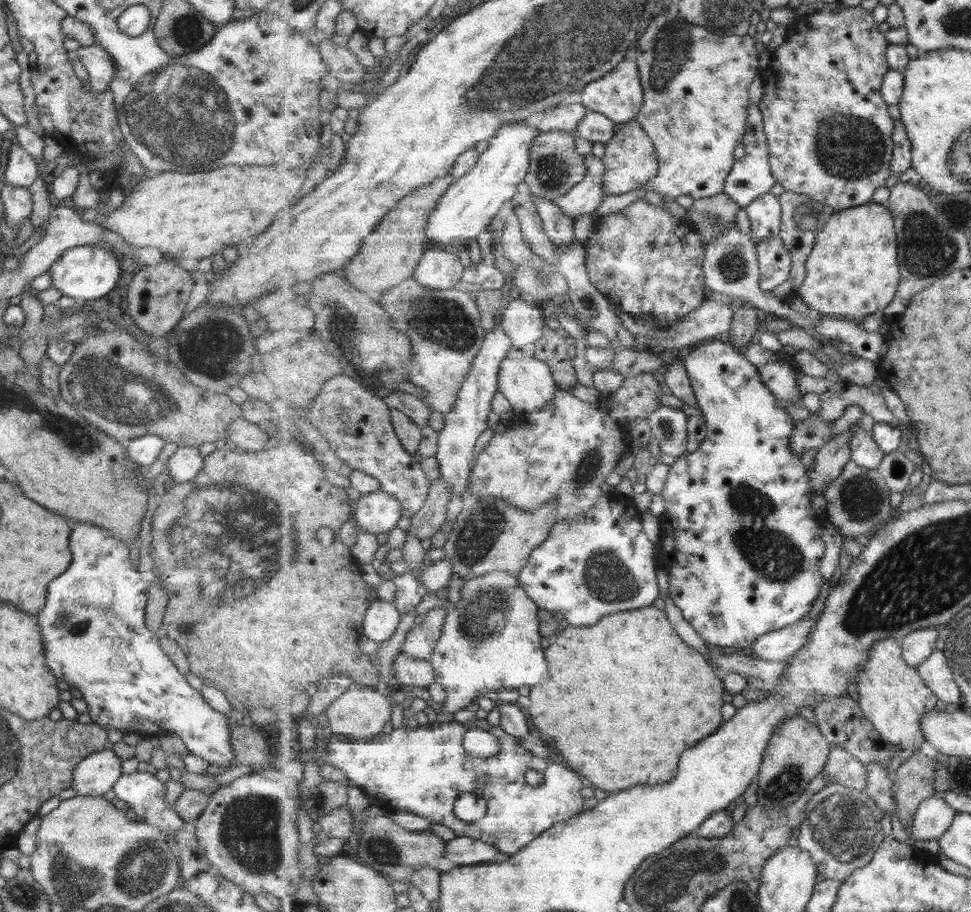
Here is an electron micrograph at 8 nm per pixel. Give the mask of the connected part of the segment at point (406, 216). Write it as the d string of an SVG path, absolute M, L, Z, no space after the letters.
M452 172L444 177L403 198L383 217L375 227L375 232L364 238L359 254L347 265L347 270L342 271L342 275L347 276L349 283L370 294L378 302L383 292L399 286L403 280L411 276L414 277L422 255L426 251L426 242L429 240L426 230L430 224L431 213L456 182Z

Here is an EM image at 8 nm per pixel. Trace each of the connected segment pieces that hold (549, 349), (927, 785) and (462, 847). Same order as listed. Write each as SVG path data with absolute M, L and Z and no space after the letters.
M546 326L544 335L533 344L530 351L535 358L551 367L559 389L572 391L579 384L571 349L567 346L565 337L559 336L555 330Z
M923 753L907 754L905 762L901 764L893 775L894 786L893 794L898 804L897 815L903 828L908 828L914 821L914 816L918 811L919 805L927 798L937 796L936 790L936 769L937 763L933 758L925 756Z
M462 836L446 842L444 856L455 866L464 866L488 863L489 861L500 862L504 861L508 855L483 840Z

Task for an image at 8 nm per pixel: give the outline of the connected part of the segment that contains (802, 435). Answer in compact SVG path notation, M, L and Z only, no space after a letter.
M811 413L809 418L796 421L792 434L792 449L800 457L803 452L817 448L819 450L831 440L831 421L823 421L818 413Z

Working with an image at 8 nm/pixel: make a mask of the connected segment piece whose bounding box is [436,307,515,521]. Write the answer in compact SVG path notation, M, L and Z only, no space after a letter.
M504 307L495 312L495 327L491 332L486 333L482 348L470 373L467 375L466 381L459 391L458 400L454 405L453 411L446 416L445 426L439 432L437 460L440 464L442 477L452 486L453 498L448 504L448 520L454 520L463 510L463 502L461 496L466 492L468 484L470 484L470 476L472 473L471 462L475 458L475 446L479 436L491 428L487 426L487 418L493 412L492 400L500 390L498 385L498 374L501 363L509 354L509 351L515 348L511 337L502 329L502 310Z

